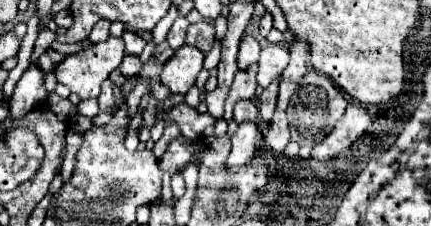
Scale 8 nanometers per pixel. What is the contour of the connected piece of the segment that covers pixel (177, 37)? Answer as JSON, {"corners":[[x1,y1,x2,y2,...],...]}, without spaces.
{"corners":[[178,17,174,21,174,25,170,27,168,31,168,37,166,37,166,43,172,47,172,49,178,49,184,45,184,37,186,37,186,29,188,29,188,21,184,17]]}

